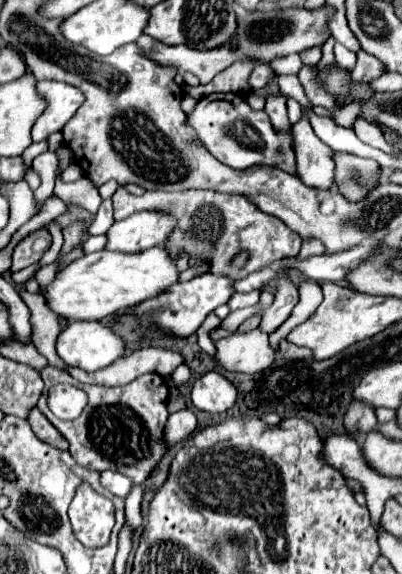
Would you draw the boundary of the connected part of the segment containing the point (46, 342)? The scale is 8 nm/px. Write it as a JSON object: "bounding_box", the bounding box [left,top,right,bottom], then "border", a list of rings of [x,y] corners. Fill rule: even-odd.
{"bounding_box":[21,290,67,370],"border":[[[23,290],[21,298],[25,300],[25,304],[31,310],[31,324],[33,324],[31,342],[49,360],[51,366],[55,366],[59,370],[67,370],[67,366],[55,354],[55,340],[61,332],[61,324],[59,324],[57,316],[53,316],[53,312],[47,308],[43,296],[37,296],[37,294],[31,294],[31,292]]]}

